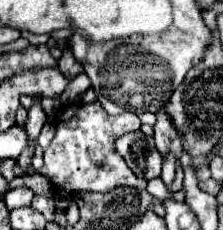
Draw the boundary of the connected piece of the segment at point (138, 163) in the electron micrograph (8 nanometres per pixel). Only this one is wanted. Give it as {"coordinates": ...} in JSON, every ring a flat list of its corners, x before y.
{"coordinates":[[140,130,116,138,116,150,122,154,130,170,146,180,160,176,162,156,154,144,152,136,144,136]]}

